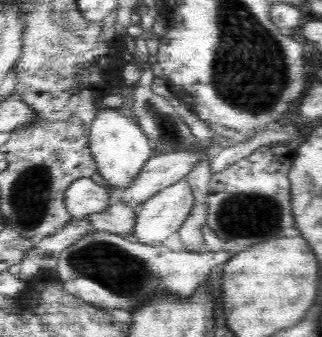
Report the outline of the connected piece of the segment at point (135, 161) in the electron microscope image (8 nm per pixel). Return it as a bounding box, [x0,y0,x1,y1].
[89,108,154,188]

